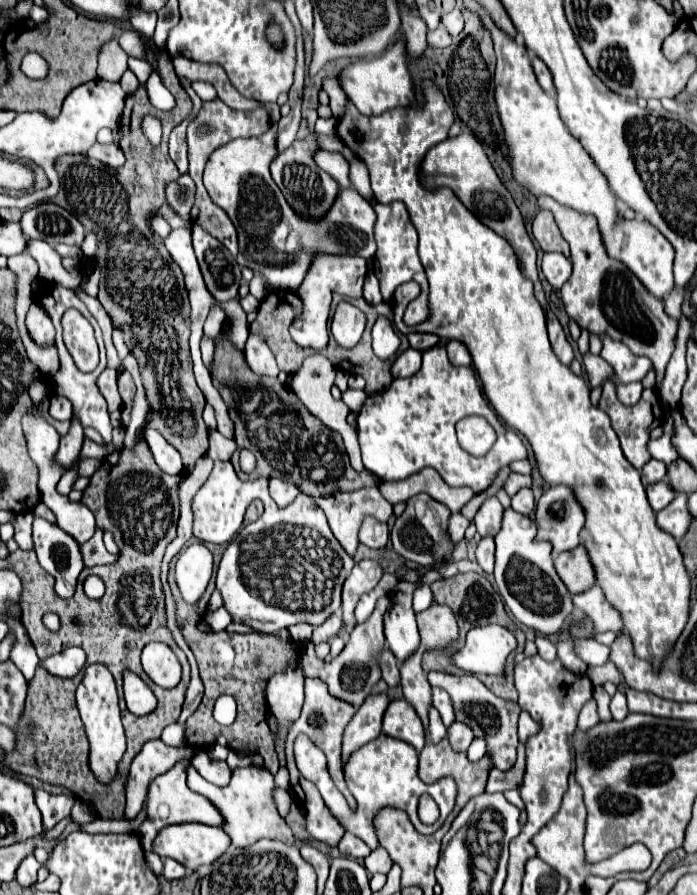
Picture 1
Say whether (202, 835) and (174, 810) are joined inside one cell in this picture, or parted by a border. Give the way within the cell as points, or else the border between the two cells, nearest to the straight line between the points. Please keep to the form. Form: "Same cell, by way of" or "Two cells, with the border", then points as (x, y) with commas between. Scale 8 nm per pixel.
Two cells, with the border (152, 851), (153, 840), (167, 826), (201, 823), (221, 827)

